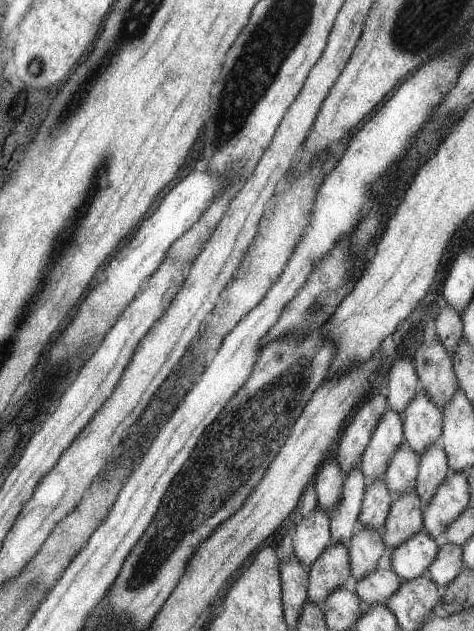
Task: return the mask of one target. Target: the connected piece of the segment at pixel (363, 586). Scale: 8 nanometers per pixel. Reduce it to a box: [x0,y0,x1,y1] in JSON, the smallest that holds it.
[356,568,402,605]

